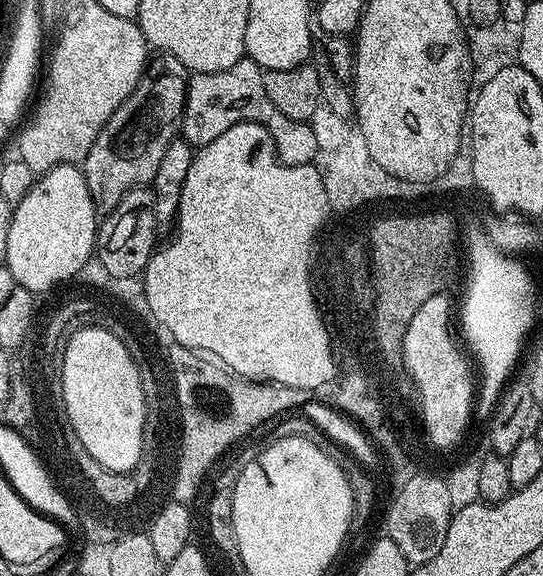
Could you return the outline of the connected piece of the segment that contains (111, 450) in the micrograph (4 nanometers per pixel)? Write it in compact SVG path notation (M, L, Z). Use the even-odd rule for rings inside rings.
M108 326L83 327L68 336L64 352L61 401L67 409L67 417L75 429L79 441L83 441L83 449L87 449L89 456L107 470L122 471L126 467L132 467L134 460L137 459L138 439L140 439L145 403L143 386L140 385L139 369L132 360L131 353L124 347L124 341L109 331Z

